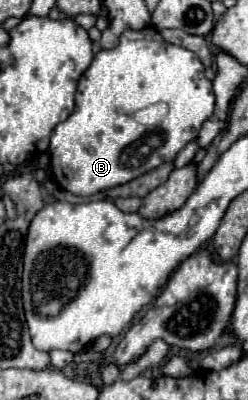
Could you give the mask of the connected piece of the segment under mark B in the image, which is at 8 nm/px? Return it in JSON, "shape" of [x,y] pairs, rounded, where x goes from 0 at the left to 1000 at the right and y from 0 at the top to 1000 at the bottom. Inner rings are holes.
{"shape":[[[593,65],[593,70],[552,75],[552,80],[536,80],[536,75],[496,80],[496,85],[488,85],[488,105],[472,110],[472,120],[456,120],[456,125],[399,125],[399,130],[383,135],[367,165],[359,165],[359,170],[343,175],[343,185],[319,195],[319,215],[310,215],[310,235],[302,235],[302,275],[294,275],[294,285],[286,285],[262,305],[238,305],[238,310],[222,315],[222,325],[214,325],[214,335],[206,335],[206,365],[198,365],[198,380],[206,380],[214,445],[222,445],[222,455],[230,455],[254,475],[278,475],[286,485],[310,485],[310,490],[367,490],[367,485],[391,485],[391,480],[464,470],[464,465],[480,465],[480,460],[512,460],[512,455],[528,455],[528,450],[577,440],[585,430],[601,430],[601,425],[649,415],[657,405],[698,405],[706,390],[722,385],[722,375],[738,375],[770,350],[794,345],[794,335],[802,335],[819,305],[859,285],[859,260],[867,260],[867,240],[859,240],[859,225],[851,225],[851,205],[819,190],[819,160],[810,160],[810,150],[802,150],[770,125],[730,120],[730,115],[698,115],[698,110],[665,105],[665,100],[649,95],[649,85],[641,85],[617,65]],[[609,335],[649,335],[657,360],[641,365],[641,375],[601,370],[601,360],[593,360],[593,340],[609,340]]]}

